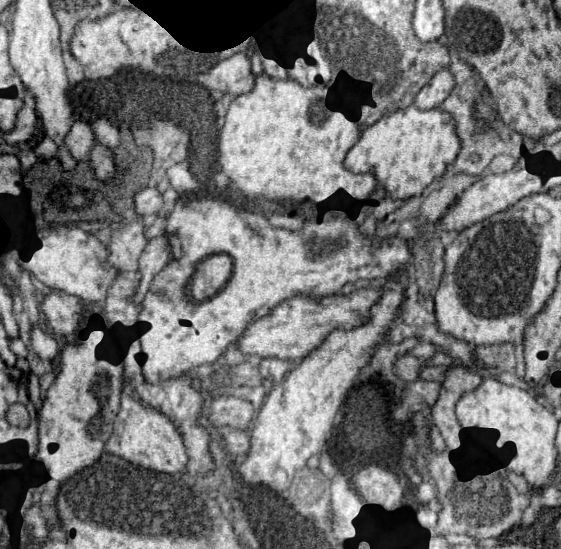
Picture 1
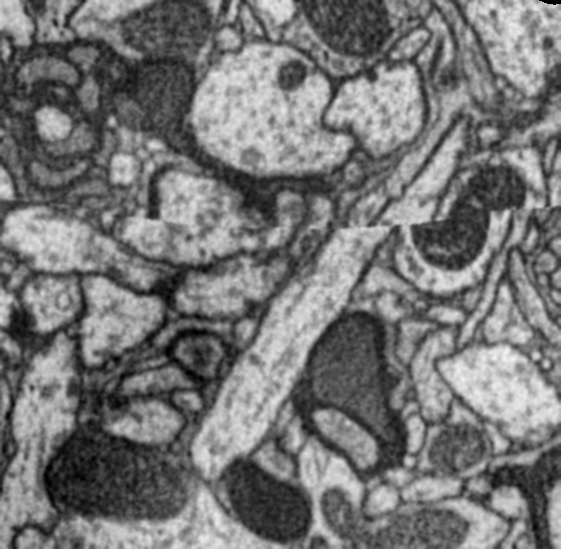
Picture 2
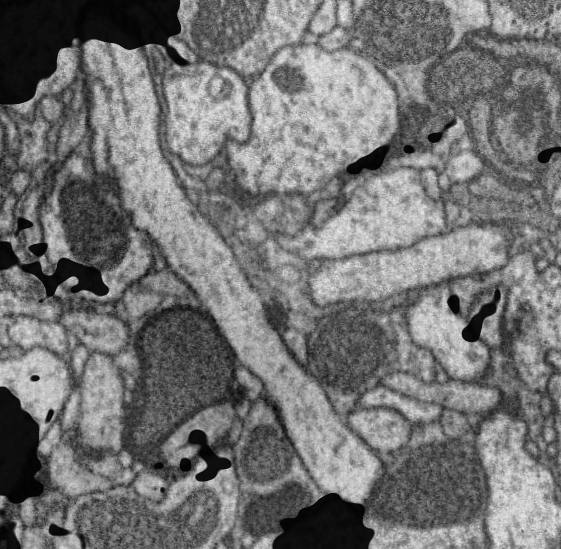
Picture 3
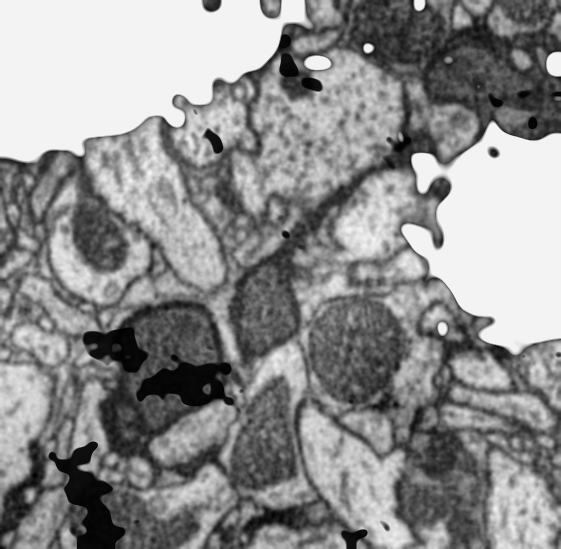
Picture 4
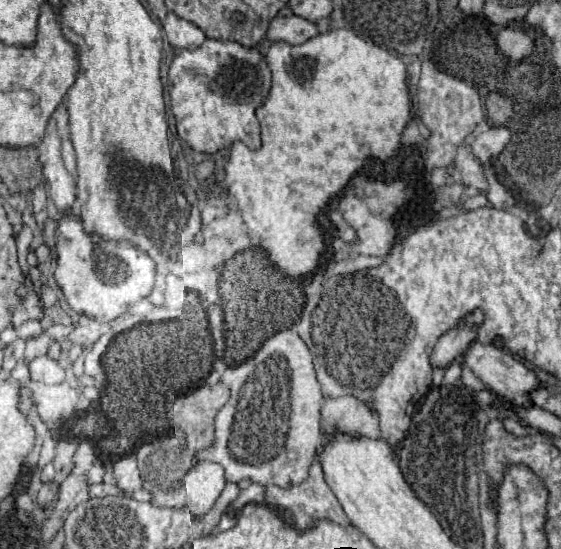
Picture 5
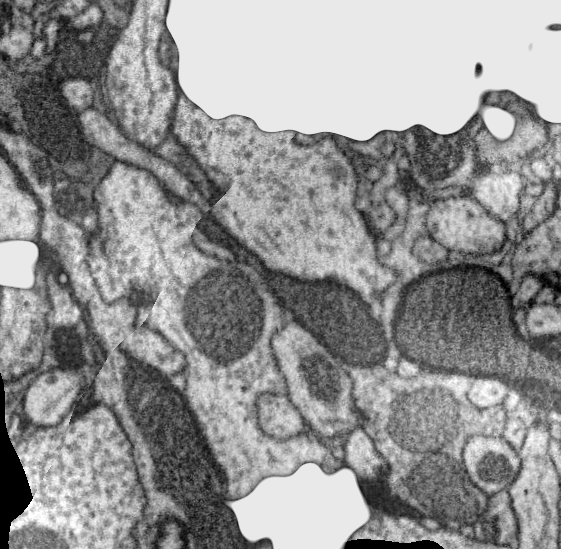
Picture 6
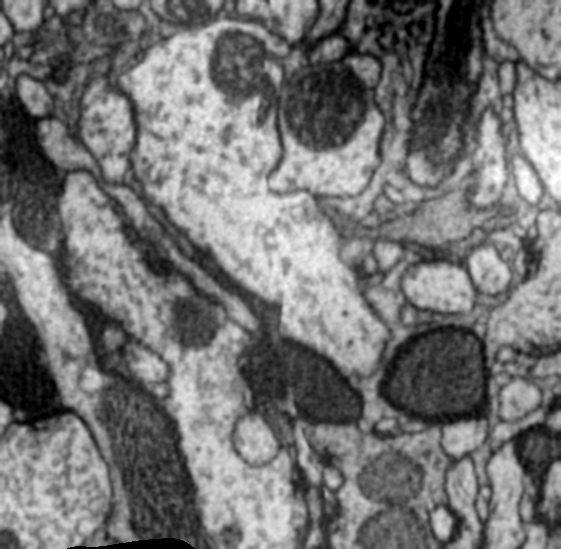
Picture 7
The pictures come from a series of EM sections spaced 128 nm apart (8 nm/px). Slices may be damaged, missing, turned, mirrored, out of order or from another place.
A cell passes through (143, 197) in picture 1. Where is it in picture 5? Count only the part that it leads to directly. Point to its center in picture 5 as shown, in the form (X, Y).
(487, 147)

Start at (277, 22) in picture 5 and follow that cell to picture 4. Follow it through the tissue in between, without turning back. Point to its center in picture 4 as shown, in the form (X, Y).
(308, 44)

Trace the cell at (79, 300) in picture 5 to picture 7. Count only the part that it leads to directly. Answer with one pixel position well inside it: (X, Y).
(443, 287)

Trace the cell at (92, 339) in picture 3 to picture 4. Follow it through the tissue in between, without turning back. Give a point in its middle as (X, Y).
(69, 320)

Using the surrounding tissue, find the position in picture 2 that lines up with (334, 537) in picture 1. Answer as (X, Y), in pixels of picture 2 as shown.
(311, 493)

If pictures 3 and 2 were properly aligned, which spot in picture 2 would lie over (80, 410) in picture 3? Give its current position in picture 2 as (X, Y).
(464, 410)

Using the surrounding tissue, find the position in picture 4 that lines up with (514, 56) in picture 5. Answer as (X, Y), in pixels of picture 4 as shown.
(516, 72)

